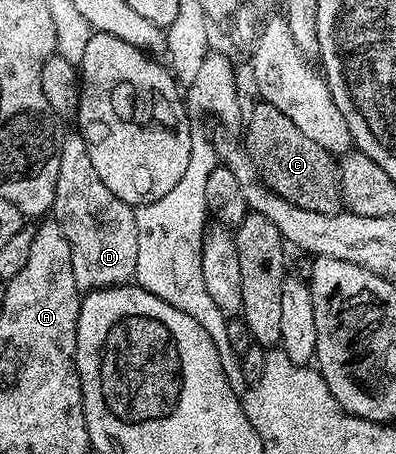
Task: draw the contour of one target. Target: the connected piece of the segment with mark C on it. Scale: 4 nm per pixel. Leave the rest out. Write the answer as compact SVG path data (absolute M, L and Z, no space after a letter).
M260 100L259 105L251 109L251 118L247 121L247 141L245 148L253 159L253 163L259 168L259 175L263 182L271 188L273 193L281 195L289 203L293 203L298 209L308 209L318 213L337 213L341 209L341 194L339 191L339 170L337 161L332 154L327 152L321 143L313 143L289 115L281 115L277 107L273 107L269 102Z

